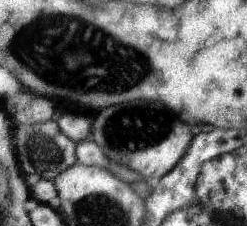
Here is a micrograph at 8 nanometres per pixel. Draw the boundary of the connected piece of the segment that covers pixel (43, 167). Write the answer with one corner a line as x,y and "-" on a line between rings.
59,120
31,125
18,125
16,143
22,169
27,171
27,173
37,173
42,179
56,181
57,177
72,168
79,158
79,143
62,131

